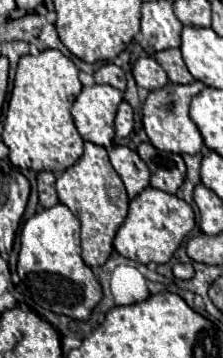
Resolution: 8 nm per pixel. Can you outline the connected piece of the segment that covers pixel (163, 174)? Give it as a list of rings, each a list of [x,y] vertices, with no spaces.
[[[149,141],[137,147],[139,157],[151,171],[151,187],[175,195],[185,181],[185,163],[177,153],[165,153],[155,149]]]

